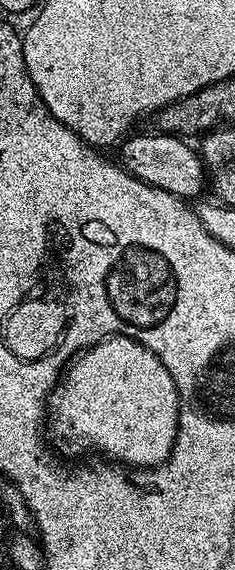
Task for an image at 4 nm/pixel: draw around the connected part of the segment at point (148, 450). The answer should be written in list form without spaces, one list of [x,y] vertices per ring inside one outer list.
[[[106,337],[73,358],[53,391],[49,415],[58,443],[71,451],[93,448],[132,468],[156,468],[169,458],[177,438],[180,396],[171,371],[143,343],[133,337]]]

